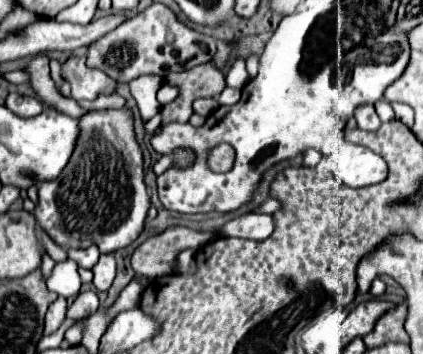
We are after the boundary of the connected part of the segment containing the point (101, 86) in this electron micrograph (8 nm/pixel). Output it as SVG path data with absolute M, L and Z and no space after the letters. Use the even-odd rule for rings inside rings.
M68 58L62 64L62 76L72 86L72 98L80 100L96 100L102 92L112 94L116 82L108 78L102 70L86 66L86 58Z

